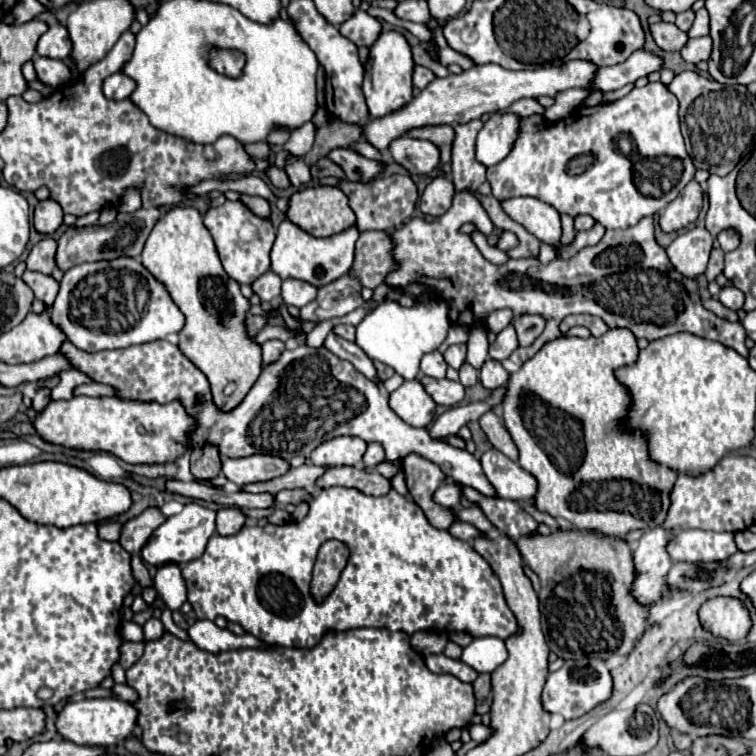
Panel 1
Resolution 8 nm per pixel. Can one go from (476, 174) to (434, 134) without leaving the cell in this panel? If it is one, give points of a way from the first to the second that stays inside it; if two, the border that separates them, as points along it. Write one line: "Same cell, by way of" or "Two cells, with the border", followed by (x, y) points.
Two cells, with the border (450, 162), (453, 141), (455, 138), (455, 130), (453, 126)

